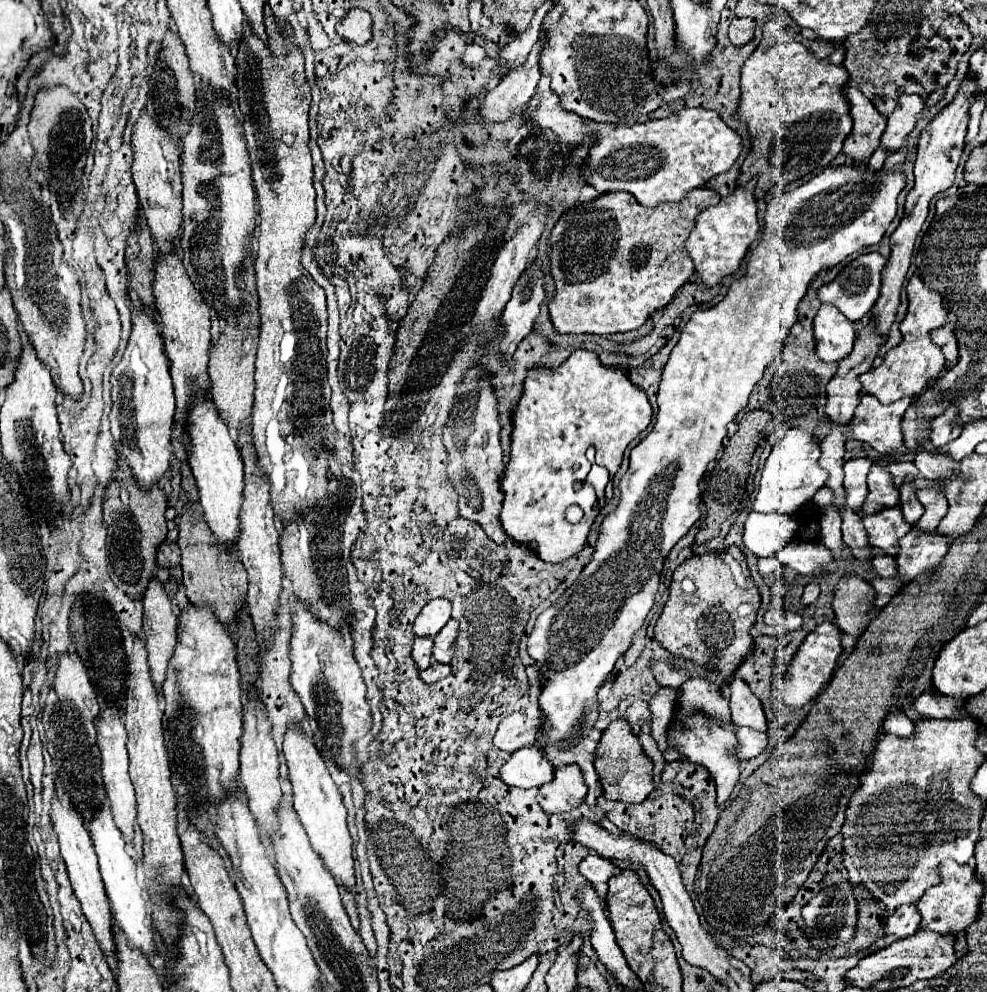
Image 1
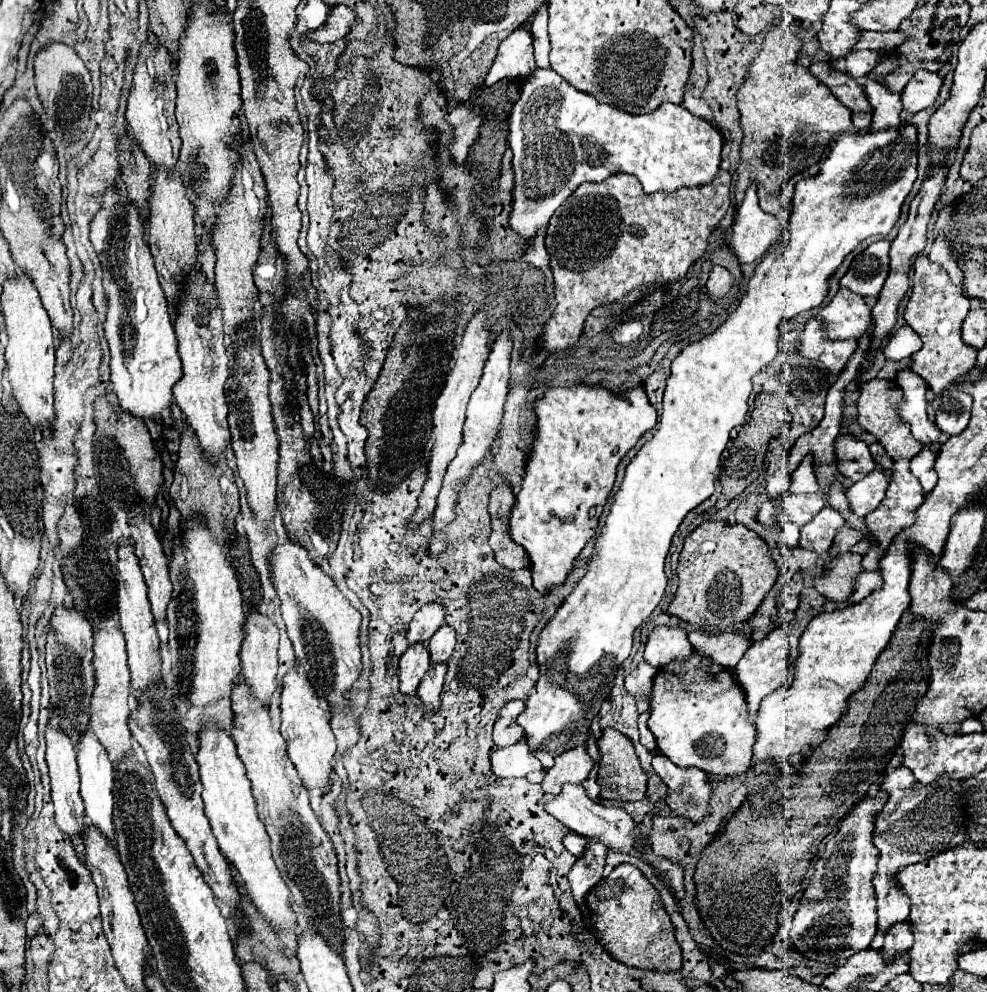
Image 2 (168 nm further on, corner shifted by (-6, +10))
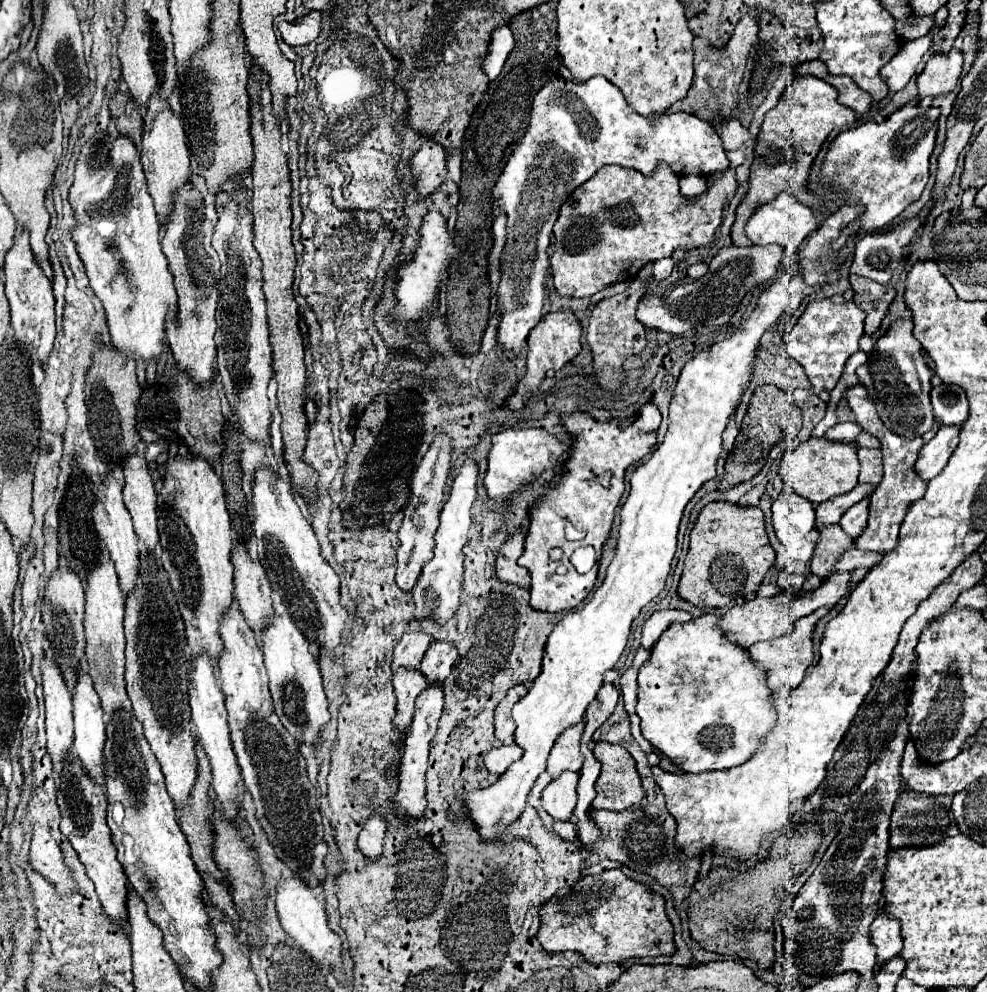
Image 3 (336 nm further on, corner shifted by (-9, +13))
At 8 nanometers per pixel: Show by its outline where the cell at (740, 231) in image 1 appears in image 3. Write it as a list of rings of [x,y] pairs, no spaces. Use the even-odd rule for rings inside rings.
[[[781,192],[775,200],[771,200],[769,204],[761,206],[753,218],[749,220],[745,232],[747,236],[753,240],[753,244],[759,244],[759,246],[767,246],[767,244],[779,244],[787,250],[793,250],[797,252],[797,248],[803,244],[803,240],[821,226],[821,222],[817,220],[815,212],[807,206],[803,206],[793,194],[789,192]]]

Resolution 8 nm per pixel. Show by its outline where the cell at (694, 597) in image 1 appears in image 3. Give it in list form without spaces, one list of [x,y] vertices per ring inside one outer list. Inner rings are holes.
[[[709,502],[691,530],[691,544],[685,558],[685,570],[679,582],[681,598],[695,606],[723,608],[749,596],[755,596],[757,586],[775,562],[765,532],[763,512],[757,506],[739,506],[731,502]]]

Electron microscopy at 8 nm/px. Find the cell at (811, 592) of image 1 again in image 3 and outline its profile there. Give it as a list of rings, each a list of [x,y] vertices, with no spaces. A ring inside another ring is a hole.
[[[863,498],[845,512],[839,524],[849,536],[859,536],[867,528],[867,514],[869,514],[869,498]]]

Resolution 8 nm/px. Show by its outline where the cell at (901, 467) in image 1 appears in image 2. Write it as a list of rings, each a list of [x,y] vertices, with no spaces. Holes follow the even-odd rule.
[[[880,443],[870,445],[870,453],[872,453],[876,465],[880,465],[882,469],[890,469],[892,467],[892,459],[886,455],[886,451],[884,451],[884,447]]]

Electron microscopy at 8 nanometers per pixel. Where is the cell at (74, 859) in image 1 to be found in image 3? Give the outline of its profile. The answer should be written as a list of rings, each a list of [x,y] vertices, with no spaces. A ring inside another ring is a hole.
[[[51,658],[41,660],[41,678],[43,678],[43,696],[47,708],[47,752],[55,764],[61,768],[61,762],[67,758],[73,744],[73,706],[71,692],[61,676],[59,666]]]

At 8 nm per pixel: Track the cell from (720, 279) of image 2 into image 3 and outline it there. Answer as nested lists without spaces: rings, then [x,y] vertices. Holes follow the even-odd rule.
[[[729,244],[721,248],[713,260],[709,262],[707,272],[691,284],[677,286],[663,300],[655,294],[645,294],[637,306],[637,320],[645,328],[655,328],[669,334],[683,334],[699,324],[705,326],[723,326],[737,312],[745,294],[749,294],[755,286],[767,284],[773,280],[781,268],[785,258],[785,250],[777,244],[773,246],[735,246]]]

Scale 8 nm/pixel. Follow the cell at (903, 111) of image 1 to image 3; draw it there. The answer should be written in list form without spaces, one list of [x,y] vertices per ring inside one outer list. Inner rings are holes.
[[[951,48],[949,54],[933,54],[925,70],[917,78],[919,98],[925,96],[943,96],[955,88],[959,74],[963,70],[963,54],[957,48]]]

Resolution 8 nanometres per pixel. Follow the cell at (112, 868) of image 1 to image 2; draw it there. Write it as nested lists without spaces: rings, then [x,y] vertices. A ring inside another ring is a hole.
[[[88,729],[86,735],[82,735],[80,743],[78,743],[78,771],[80,771],[80,779],[82,779],[82,787],[80,787],[80,795],[86,803],[86,817],[88,821],[112,843],[116,843],[116,829],[114,829],[114,819],[112,819],[112,811],[114,811],[114,799],[112,799],[112,787],[114,787],[114,771],[112,771],[112,763],[106,755],[106,749],[98,743],[96,735]]]

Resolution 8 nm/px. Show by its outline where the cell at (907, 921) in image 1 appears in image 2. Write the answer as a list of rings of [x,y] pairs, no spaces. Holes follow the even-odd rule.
[[[906,919],[906,923],[894,923],[894,927],[890,927],[886,931],[884,937],[884,951],[888,957],[892,957],[894,953],[906,951],[910,949],[914,943],[914,925]]]

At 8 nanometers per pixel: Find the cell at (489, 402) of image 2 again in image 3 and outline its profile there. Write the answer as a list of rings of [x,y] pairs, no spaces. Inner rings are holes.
[[[465,460],[459,466],[459,472],[451,484],[451,492],[449,492],[449,500],[443,506],[441,512],[441,524],[437,528],[435,534],[435,556],[431,562],[425,564],[415,588],[413,588],[413,602],[415,602],[415,610],[413,610],[413,618],[423,622],[425,618],[431,618],[439,628],[449,622],[457,610],[459,610],[459,596],[461,596],[461,588],[463,588],[463,546],[469,542],[467,540],[467,532],[469,532],[469,524],[471,524],[471,504],[477,496],[475,492],[475,482],[477,482],[477,466],[471,460]]]

